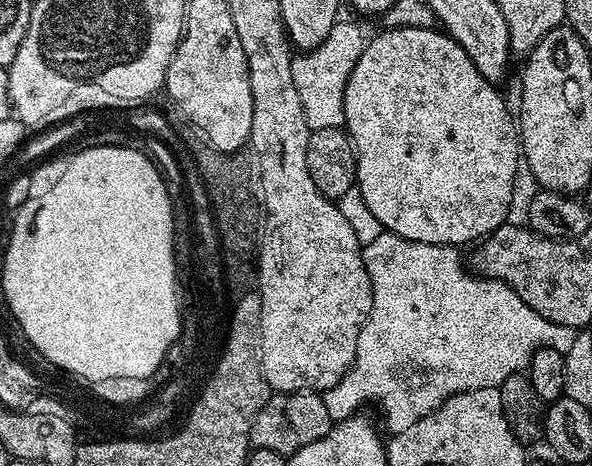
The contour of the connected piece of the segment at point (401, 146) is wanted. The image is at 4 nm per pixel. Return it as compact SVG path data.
M398 26L396 28L382 29L382 34L377 34L374 38L370 37L363 48L363 56L359 56L359 60L355 64L355 68L351 72L351 80L347 80L347 88L345 89L345 125L344 129L347 131L349 138L353 141L353 147L357 153L357 181L355 188L363 196L363 200L367 203L367 208L371 208L371 212L375 215L375 220L379 220L379 224L390 234L398 234L407 240L415 240L423 244L435 244L436 246L456 246L458 248L464 247L464 242L468 244L476 243L478 240L486 238L495 228L506 225L509 214L509 205L513 202L513 185L517 182L517 162L519 166L519 126L513 118L509 115L509 106L505 103L505 98L500 94L498 87L492 82L488 82L485 77L479 72L479 68L475 68L475 64L471 60L471 56L467 56L467 52L463 52L454 38L450 38L448 34L442 32L440 29L434 28L428 30L427 28L415 28L414 26Z

